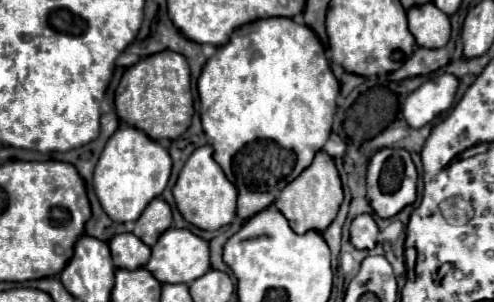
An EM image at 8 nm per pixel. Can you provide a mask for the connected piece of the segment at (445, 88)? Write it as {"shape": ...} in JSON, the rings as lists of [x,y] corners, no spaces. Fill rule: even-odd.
{"shape":[[[439,74],[411,92],[403,104],[403,116],[411,128],[423,128],[439,114],[451,108],[457,92],[457,78],[453,74]]]}

